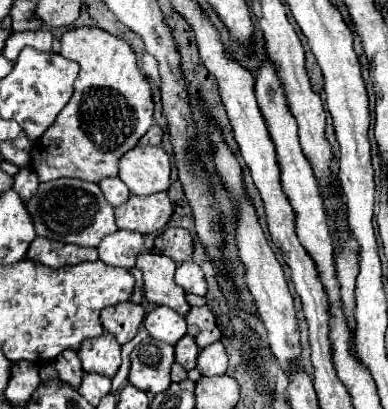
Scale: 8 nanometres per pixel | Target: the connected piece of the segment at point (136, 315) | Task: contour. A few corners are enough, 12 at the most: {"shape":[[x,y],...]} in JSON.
{"shape":[[121,302],[101,312],[121,346],[135,338],[143,306]]}

